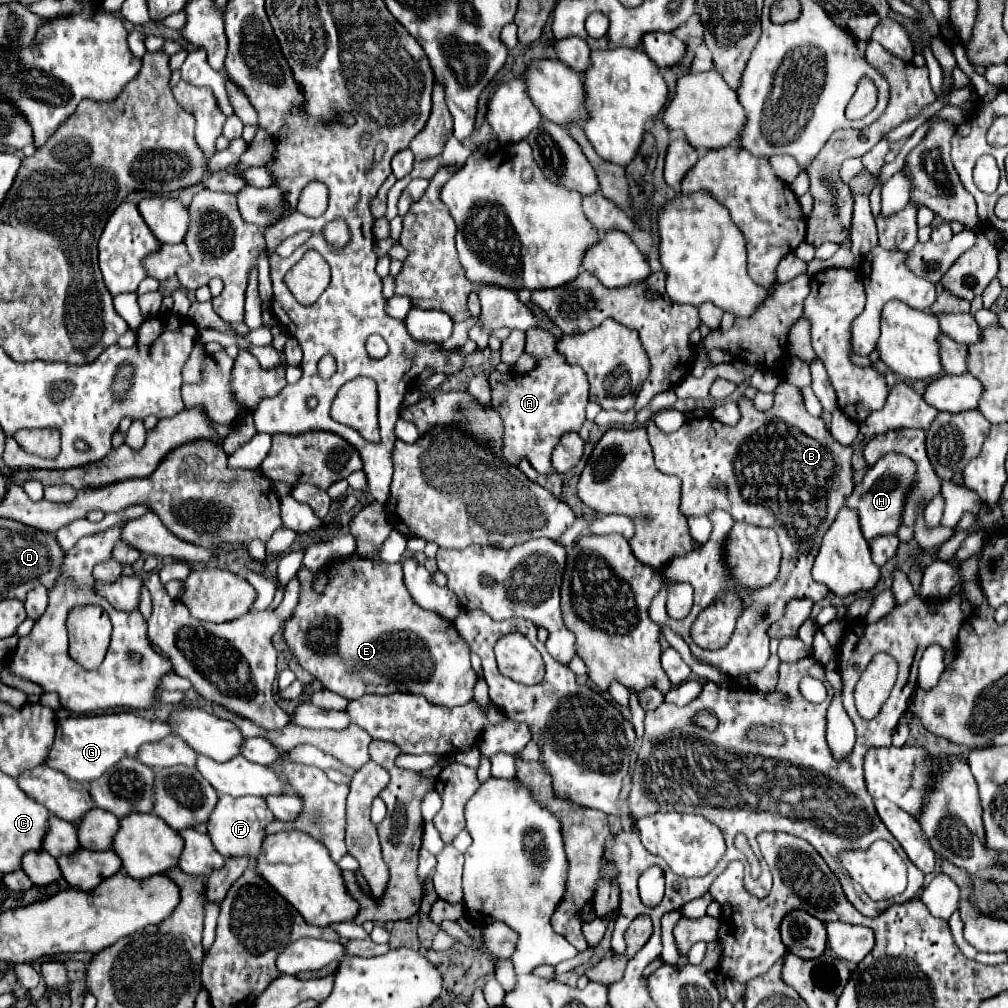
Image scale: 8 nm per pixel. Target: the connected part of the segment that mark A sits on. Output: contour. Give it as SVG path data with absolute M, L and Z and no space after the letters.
M530 328L526 334L526 352L536 358L536 368L532 372L508 376L498 372L490 374L492 404L496 406L496 412L504 424L502 456L514 464L526 456L536 472L552 474L554 470L550 466L550 454L556 446L556 440L560 440L564 432L578 432L586 420L590 384L586 372L580 366L566 364L564 356L556 348L556 338L550 332Z

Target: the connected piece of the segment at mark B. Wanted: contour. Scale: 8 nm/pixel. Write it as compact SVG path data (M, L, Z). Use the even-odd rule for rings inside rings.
M784 382L784 386L778 386L774 406L766 412L756 410L752 400L740 396L740 422L734 428L724 428L720 424L716 424L716 428L708 428L708 416L688 420L672 434L662 432L652 420L646 426L656 468L682 480L680 510L684 516L704 516L714 510L708 514L708 520L712 522L710 538L692 552L674 556L664 564L664 580L686 582L694 588L692 612L682 620L670 618L666 612L668 586L664 586L650 604L650 618L656 624L666 624L676 634L680 634L696 660L716 666L730 678L738 678L740 674L758 672L764 668L766 660L770 658L770 638L766 634L766 628L770 628L770 624L782 616L784 604L788 600L810 598L814 602L820 602L828 594L828 588L824 588L824 584L812 580L810 568L820 548L822 536L854 488L850 464L852 450L848 446L840 446L832 438L822 418L808 414L800 396L802 394L796 386ZM732 518L738 522L776 530L784 558L778 578L768 588L760 588L756 592L742 590L742 586L732 580L729 570L726 570L724 562L720 560L724 536L728 536L728 528L734 524ZM729 590L742 596L748 608L744 616L740 616L736 630L724 648L716 651L702 649L693 643L690 626L700 610L704 610L708 604L712 604L712 600L717 600Z

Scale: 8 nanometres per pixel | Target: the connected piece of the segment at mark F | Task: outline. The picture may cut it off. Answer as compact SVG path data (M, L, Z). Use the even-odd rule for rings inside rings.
M220 796L220 800L216 802L216 806L212 810L212 816L206 822L206 830L208 830L208 836L214 844L214 848L222 856L250 854L252 858L256 858L260 852L262 838L264 838L264 826L270 820L274 820L274 816L268 810L264 798L258 798L258 796L242 796L242 798Z

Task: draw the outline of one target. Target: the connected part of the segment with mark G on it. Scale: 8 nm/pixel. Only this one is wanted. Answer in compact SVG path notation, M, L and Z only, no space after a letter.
M114 712L98 716L68 716L58 720L56 738L48 752L46 764L64 772L68 778L78 782L92 782L100 778L110 766L124 756L136 756L138 748L146 742L160 740L170 734L166 722L146 720L134 712Z

